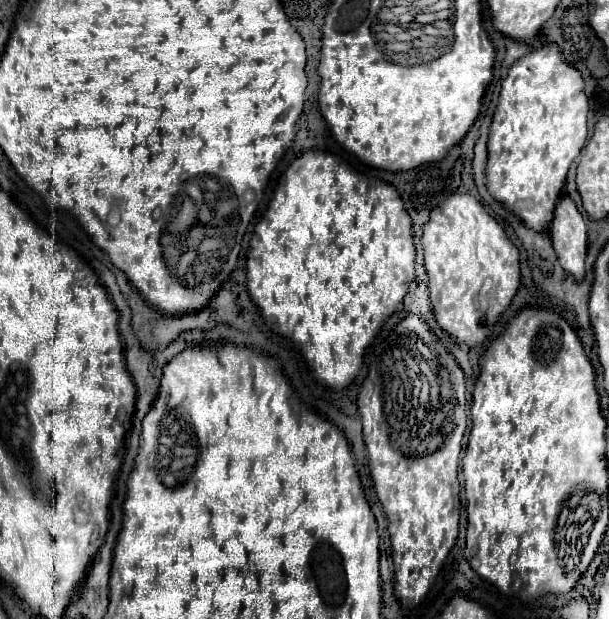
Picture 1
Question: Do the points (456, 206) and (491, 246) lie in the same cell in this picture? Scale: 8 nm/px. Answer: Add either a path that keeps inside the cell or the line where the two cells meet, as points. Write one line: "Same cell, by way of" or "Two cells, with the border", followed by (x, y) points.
Same cell, by way of (477, 214)

